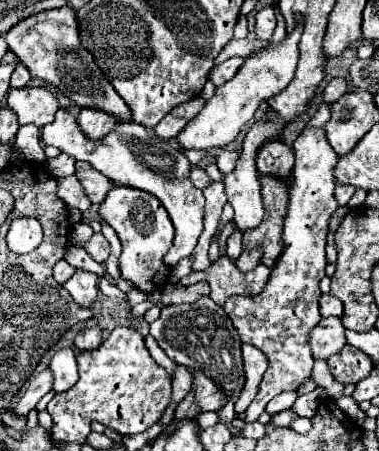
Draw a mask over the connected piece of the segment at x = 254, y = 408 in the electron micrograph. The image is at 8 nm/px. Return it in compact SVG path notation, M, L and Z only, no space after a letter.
M306 126L294 140L296 164L292 170L290 204L284 218L284 252L278 264L272 268L268 286L256 298L232 296L224 304L234 328L242 342L256 346L268 358L268 370L258 384L258 394L246 410L246 422L254 422L266 408L266 404L286 390L296 390L312 374L312 352L308 346L310 330L320 322L318 282L324 278L326 268L326 234L330 216L336 212L338 202L334 198L334 168L336 152L326 140L324 128Z

